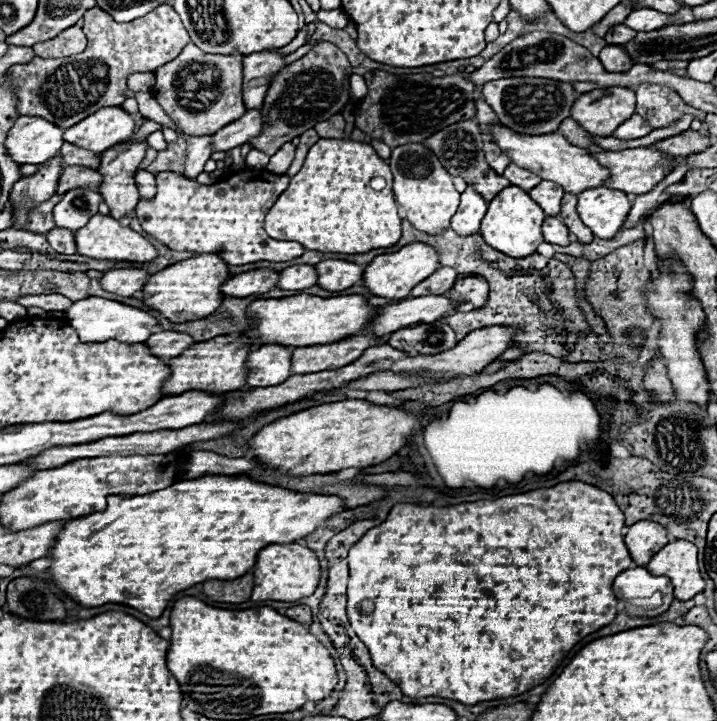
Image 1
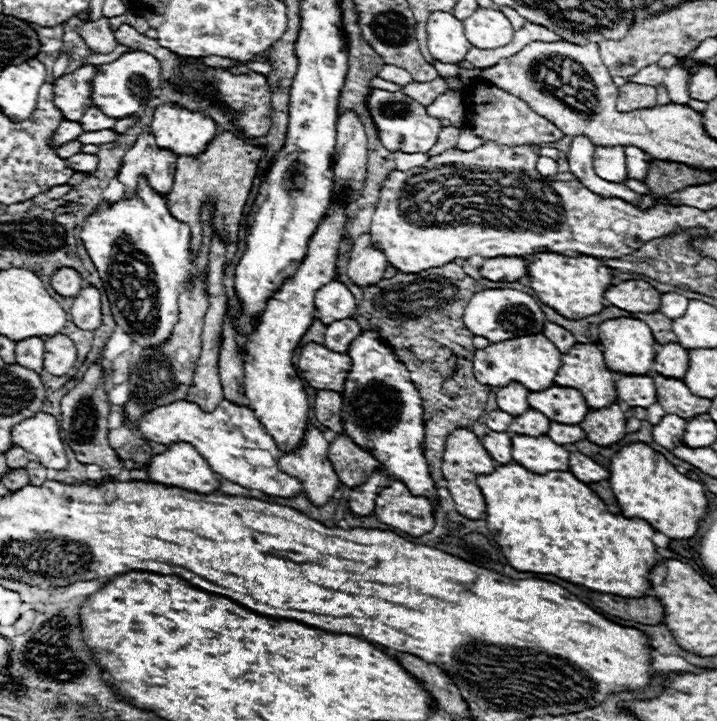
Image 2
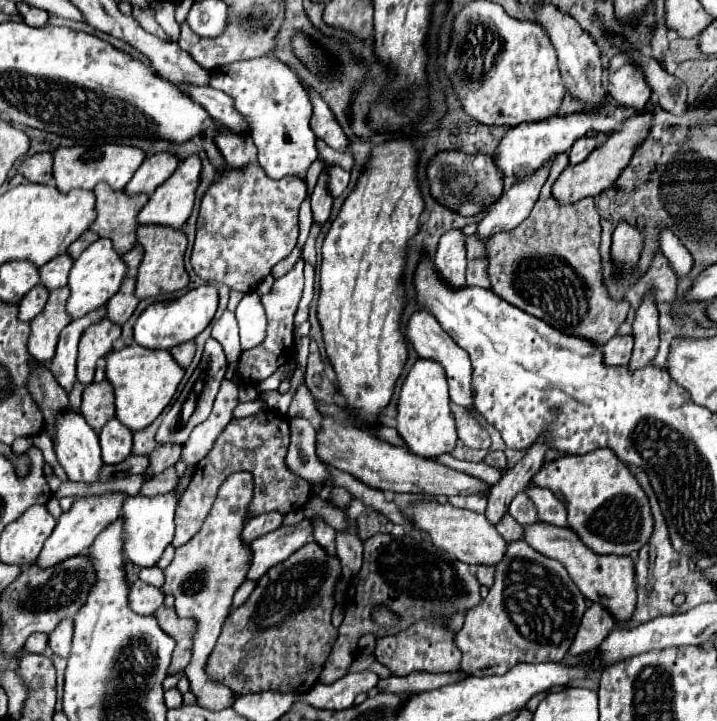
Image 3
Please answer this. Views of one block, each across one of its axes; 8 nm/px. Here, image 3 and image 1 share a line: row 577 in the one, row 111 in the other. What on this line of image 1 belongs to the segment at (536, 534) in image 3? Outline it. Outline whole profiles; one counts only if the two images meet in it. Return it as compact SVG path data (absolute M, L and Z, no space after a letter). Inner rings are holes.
M624 86L584 92L576 98L570 118L596 136L610 136L628 116L634 114L636 92Z

